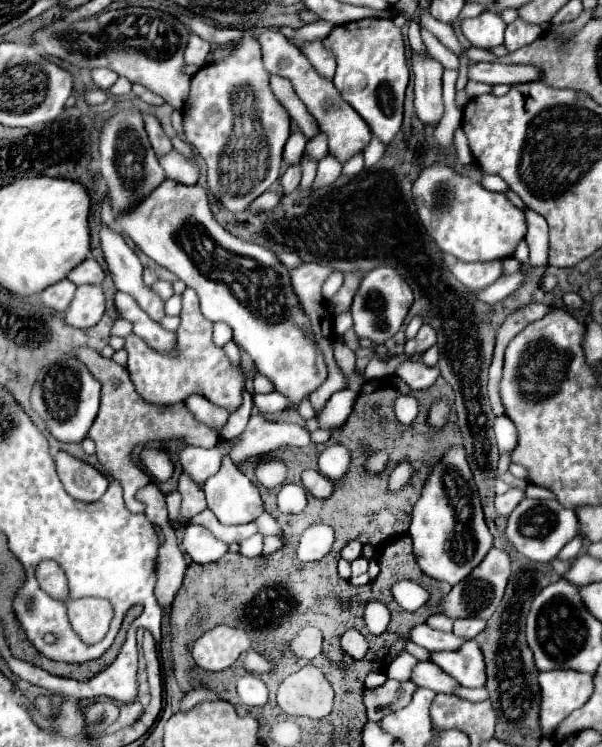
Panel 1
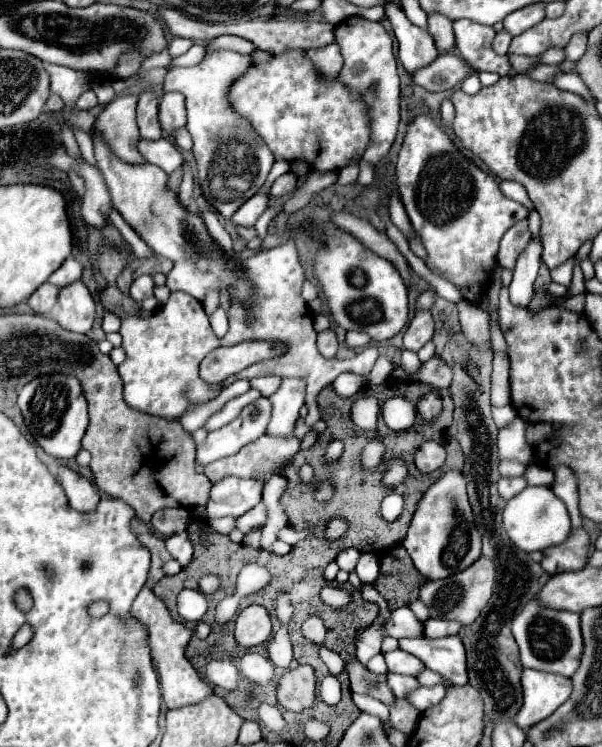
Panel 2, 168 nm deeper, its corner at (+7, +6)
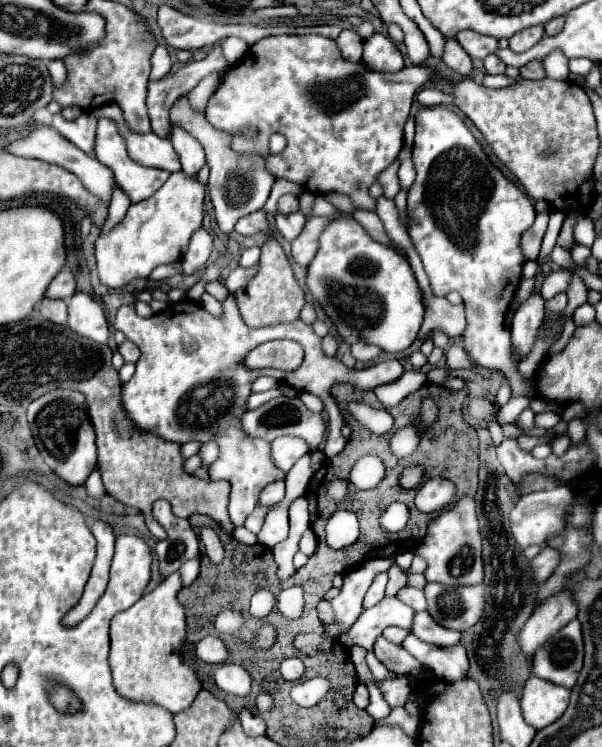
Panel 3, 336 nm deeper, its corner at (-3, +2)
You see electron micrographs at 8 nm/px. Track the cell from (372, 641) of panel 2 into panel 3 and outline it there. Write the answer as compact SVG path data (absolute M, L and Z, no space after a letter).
M385 597L375 607L365 609L359 615L359 619L353 623L349 633L345 637L339 637L339 641L347 645L347 637L349 637L349 641L365 647L367 651L373 651L375 639L383 633L385 627L395 625L411 631L413 619L415 619L415 611L409 605L401 603L397 597Z

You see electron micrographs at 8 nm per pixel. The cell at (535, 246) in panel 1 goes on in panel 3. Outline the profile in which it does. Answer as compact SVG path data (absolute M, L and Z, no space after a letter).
M533 289L529 299L519 305L519 309L513 313L511 321L511 339L521 357L525 357L531 351L533 339L541 327L545 313L545 301L541 295Z

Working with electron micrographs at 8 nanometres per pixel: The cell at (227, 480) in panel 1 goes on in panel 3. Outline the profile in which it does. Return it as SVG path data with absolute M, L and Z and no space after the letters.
M283 481L271 483L271 485L267 485L267 487L261 491L257 505L263 505L263 507L275 505L275 503L279 503L279 501L283 499L283 495L285 495L285 483L283 483Z

